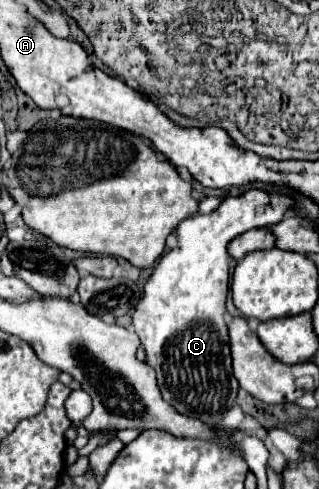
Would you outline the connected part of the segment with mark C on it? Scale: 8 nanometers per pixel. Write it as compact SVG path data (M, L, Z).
M247 190L239 198L225 198L221 206L197 218L187 218L177 226L177 248L167 252L155 266L151 278L143 288L143 298L133 312L133 328L145 348L147 364L157 372L157 384L163 400L169 402L179 414L193 416L205 424L219 424L223 412L227 412L237 398L239 382L233 376L229 336L225 322L225 300L229 284L229 254L227 244L247 230L277 224L293 200L289 196L269 194L267 190Z

